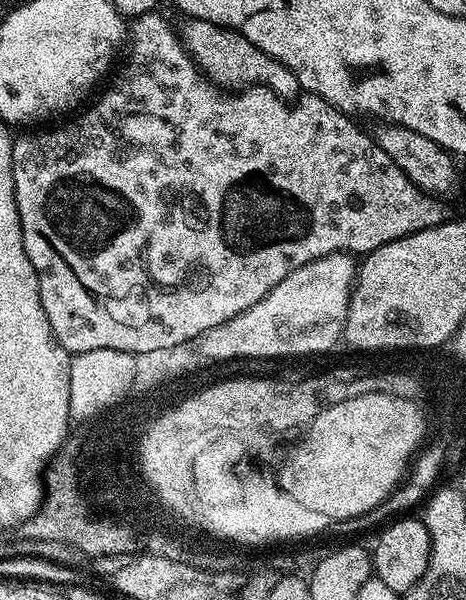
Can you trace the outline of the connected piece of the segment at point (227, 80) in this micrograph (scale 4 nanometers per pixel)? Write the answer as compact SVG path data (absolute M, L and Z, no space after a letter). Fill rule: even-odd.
M186 18L184 22L185 24L179 27L181 41L197 68L201 70L201 74L210 83L221 89L244 89L260 85L270 87L286 101L297 98L299 88L295 73L291 73L291 69L251 45L247 37L243 37L238 31L232 31L230 27L220 27L218 23L211 21Z

